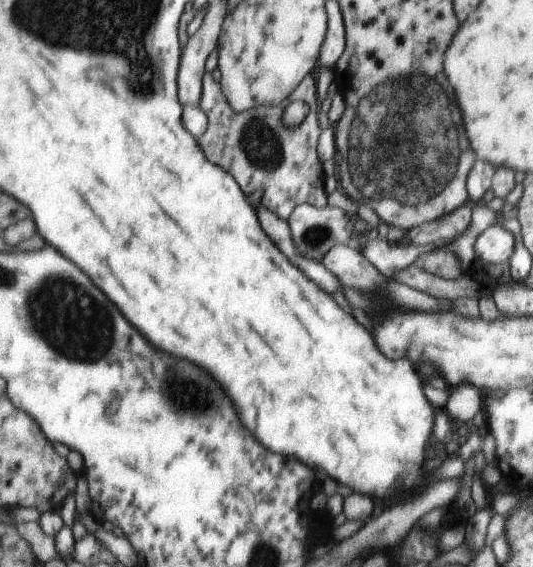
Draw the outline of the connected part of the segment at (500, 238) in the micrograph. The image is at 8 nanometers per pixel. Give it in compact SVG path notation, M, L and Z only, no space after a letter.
M491 225L487 227L480 235L478 235L474 250L478 263L497 263L501 264L511 259L511 251L515 251L516 238L513 233L509 233L507 228L501 227L501 225Z

